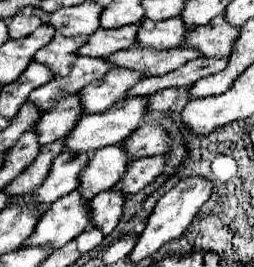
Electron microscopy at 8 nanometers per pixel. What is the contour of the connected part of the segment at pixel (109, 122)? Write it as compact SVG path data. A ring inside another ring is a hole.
M139 96L123 98L119 100L119 104L107 108L107 112L99 112L95 116L81 116L79 122L73 126L73 130L63 138L63 150L73 154L89 154L103 146L121 144L143 122L143 118L145 118L145 98Z

